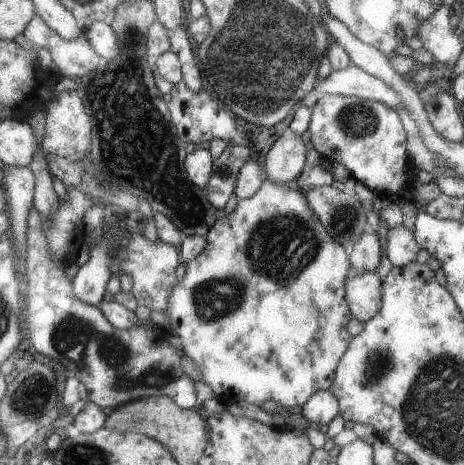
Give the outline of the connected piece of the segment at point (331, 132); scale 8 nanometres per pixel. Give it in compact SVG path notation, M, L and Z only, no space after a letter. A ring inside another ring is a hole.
M325 95L320 97L312 107L313 115L309 124L311 142L314 150L317 150L325 160L336 160L343 164L356 181L362 182L374 193L382 195L397 194L407 186L413 177L414 164L409 164L407 156L407 134L401 126L399 114L391 106L375 100L342 95Z

